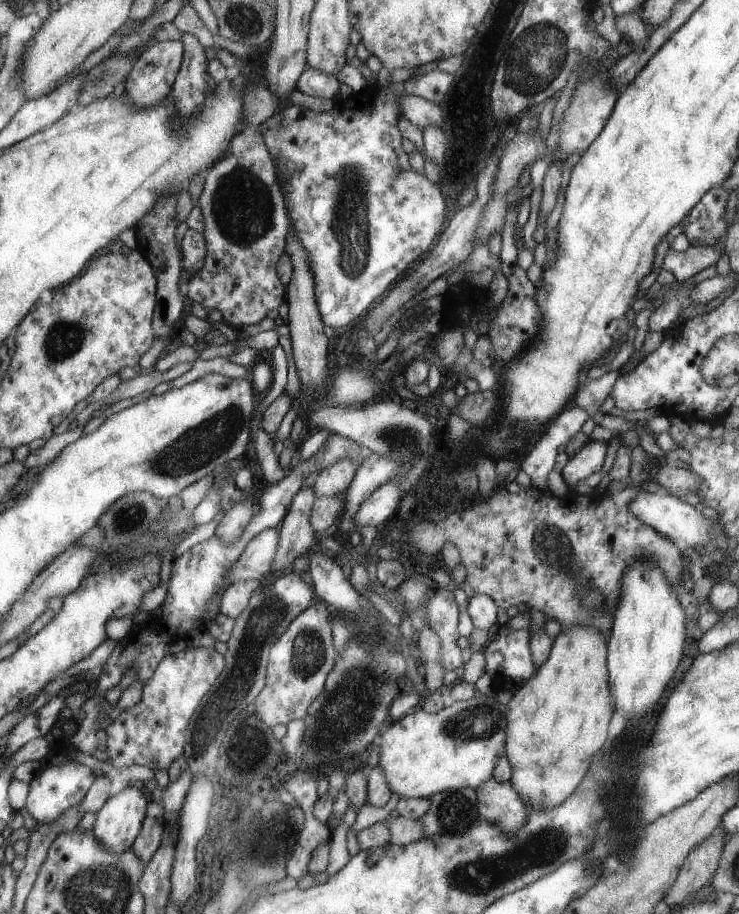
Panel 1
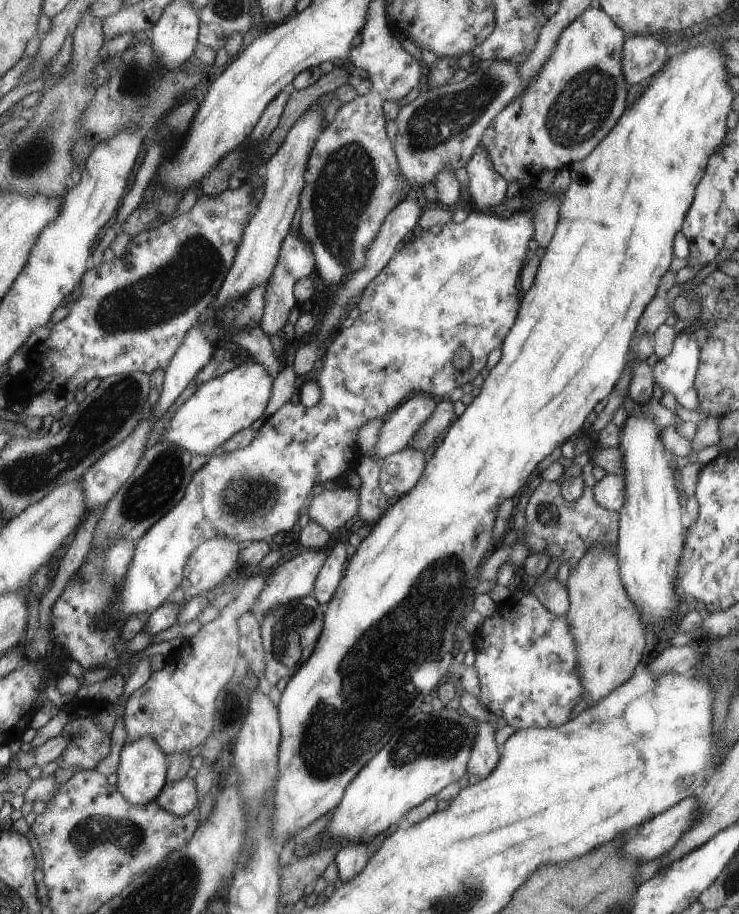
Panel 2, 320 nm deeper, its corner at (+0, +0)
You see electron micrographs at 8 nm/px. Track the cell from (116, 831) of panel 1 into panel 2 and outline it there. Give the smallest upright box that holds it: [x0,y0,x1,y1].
[117,737,170,805]

